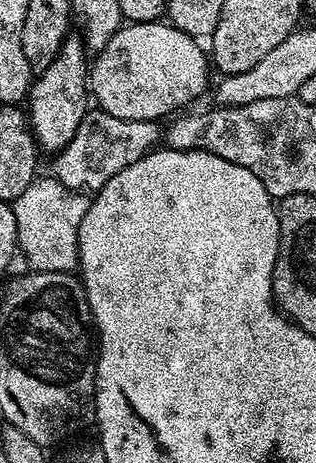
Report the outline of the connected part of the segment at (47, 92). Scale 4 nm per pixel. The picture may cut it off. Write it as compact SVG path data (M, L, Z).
M67 35L64 39L56 59L48 63L46 69L41 70L33 78L28 90L28 118L30 130L37 142L37 148L43 154L57 155L68 143L72 143L72 135L76 135L76 127L88 112L88 50L86 42L78 35Z

